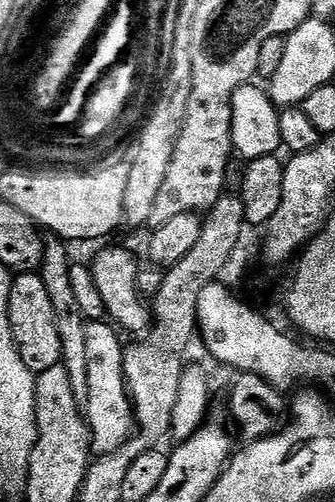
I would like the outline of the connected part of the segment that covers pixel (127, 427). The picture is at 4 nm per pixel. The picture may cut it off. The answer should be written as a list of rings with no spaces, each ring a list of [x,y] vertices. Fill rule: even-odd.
[[[92,320],[86,328],[86,353],[90,360],[90,392],[86,403],[88,427],[92,429],[93,455],[113,454],[126,440],[130,440],[137,427],[136,413],[132,410],[132,397],[124,379],[124,347],[121,331],[111,321]]]

